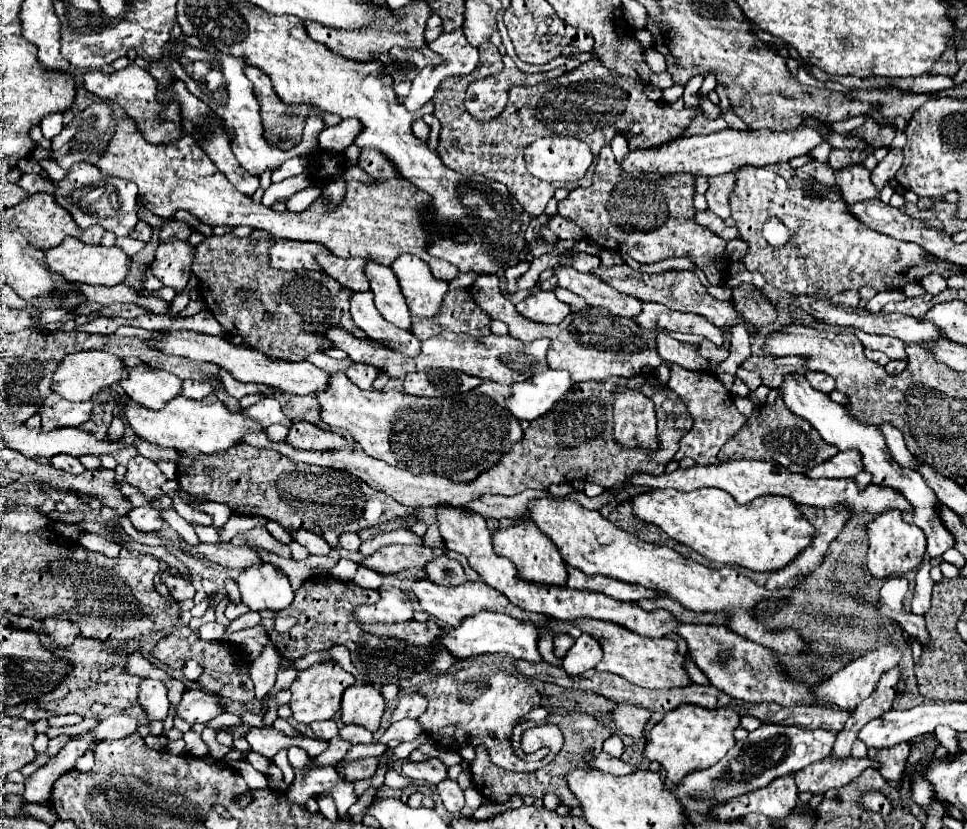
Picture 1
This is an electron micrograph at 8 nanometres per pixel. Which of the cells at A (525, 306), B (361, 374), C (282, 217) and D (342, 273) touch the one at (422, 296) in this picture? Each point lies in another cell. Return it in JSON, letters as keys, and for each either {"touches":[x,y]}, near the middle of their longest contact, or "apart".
{"A":"apart","B":"apart","C":{"touches":[424,262]},"D":"apart"}

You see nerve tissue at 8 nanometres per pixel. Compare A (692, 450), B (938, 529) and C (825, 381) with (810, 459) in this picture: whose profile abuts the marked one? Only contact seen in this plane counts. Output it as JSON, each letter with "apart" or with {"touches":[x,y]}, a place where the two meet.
{"A":{"touches":[729,438]},"B":{"touches":[808,422]},"C":"apart"}

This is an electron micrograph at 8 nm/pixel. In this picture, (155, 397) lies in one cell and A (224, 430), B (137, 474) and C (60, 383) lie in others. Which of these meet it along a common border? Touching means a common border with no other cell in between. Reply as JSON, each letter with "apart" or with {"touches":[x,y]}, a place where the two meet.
{"A":{"touches":[151,408]},"B":"apart","C":{"touches":[126,377]}}

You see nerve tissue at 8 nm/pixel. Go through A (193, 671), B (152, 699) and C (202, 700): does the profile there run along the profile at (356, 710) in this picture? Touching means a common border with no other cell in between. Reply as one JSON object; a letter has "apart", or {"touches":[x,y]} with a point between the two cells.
{"A":"apart","B":"apart","C":"apart"}

